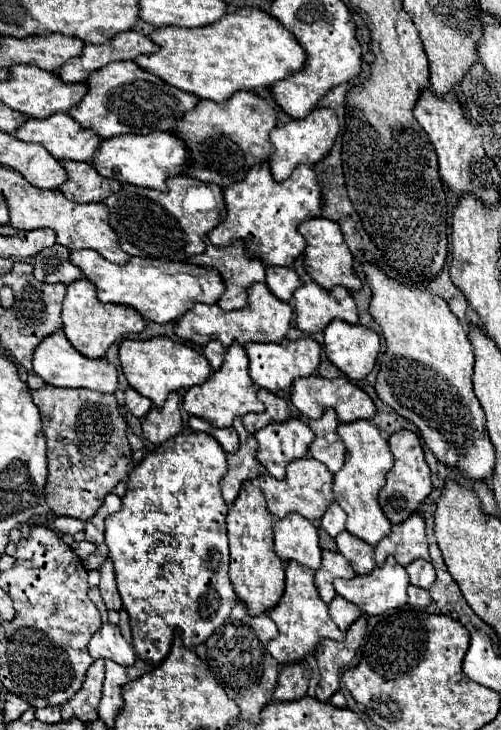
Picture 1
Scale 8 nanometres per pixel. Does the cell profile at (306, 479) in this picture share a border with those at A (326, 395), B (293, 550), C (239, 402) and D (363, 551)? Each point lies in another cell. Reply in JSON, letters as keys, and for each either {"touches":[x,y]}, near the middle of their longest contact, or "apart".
{"A":"apart","B":{"touches":[296,513]},"C":"apart","D":"apart"}

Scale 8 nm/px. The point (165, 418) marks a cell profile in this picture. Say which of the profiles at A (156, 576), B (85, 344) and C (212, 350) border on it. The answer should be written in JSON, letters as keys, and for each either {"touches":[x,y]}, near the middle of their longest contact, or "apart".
{"A":{"touches":[170,437]},"B":"apart","C":"apart"}

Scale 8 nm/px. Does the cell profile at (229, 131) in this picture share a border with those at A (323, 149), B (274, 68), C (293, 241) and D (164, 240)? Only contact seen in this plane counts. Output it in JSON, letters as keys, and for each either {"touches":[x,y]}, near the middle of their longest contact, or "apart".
{"A":{"touches":[270,141]},"B":{"touches":[227,97]},"C":{"touches":[246,173]},"D":{"touches":[204,181]}}

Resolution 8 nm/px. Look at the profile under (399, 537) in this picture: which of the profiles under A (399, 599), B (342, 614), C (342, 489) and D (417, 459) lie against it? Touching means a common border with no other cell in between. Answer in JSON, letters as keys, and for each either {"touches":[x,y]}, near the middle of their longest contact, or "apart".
{"A":{"touches":[394,559]},"B":"apart","C":{"touches":[384,536]},"D":{"touches":[406,518]}}

